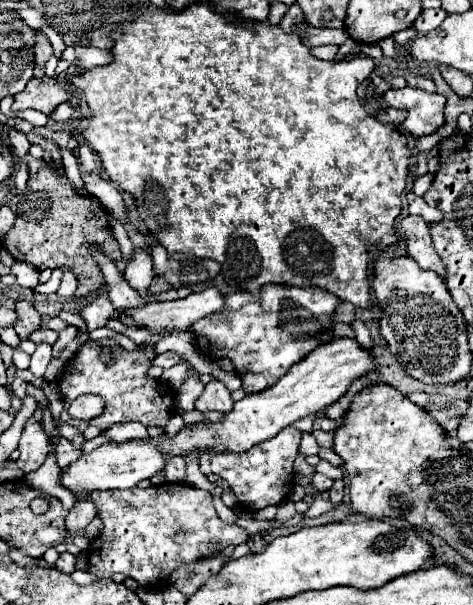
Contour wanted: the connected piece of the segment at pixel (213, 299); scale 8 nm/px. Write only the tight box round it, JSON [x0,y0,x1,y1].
[110,286,224,334]

